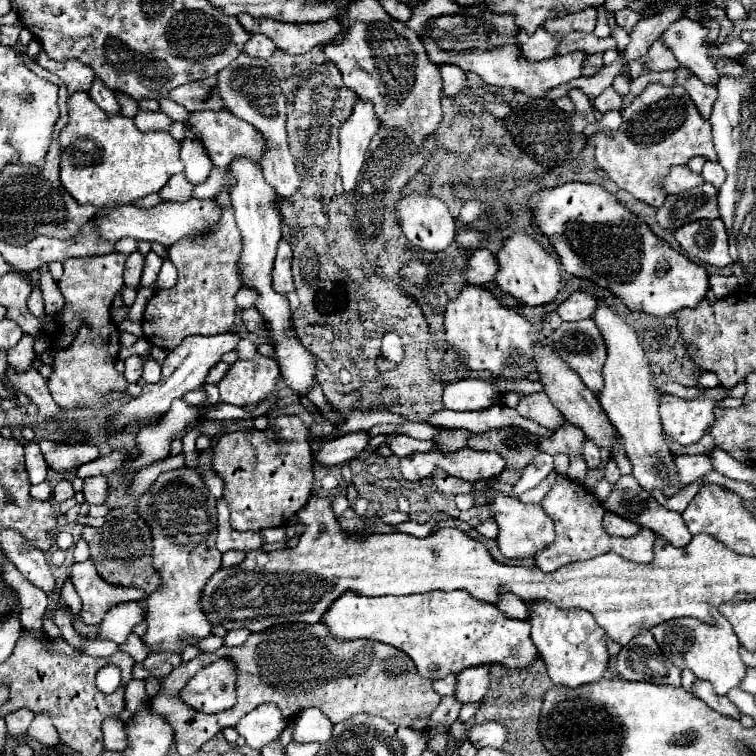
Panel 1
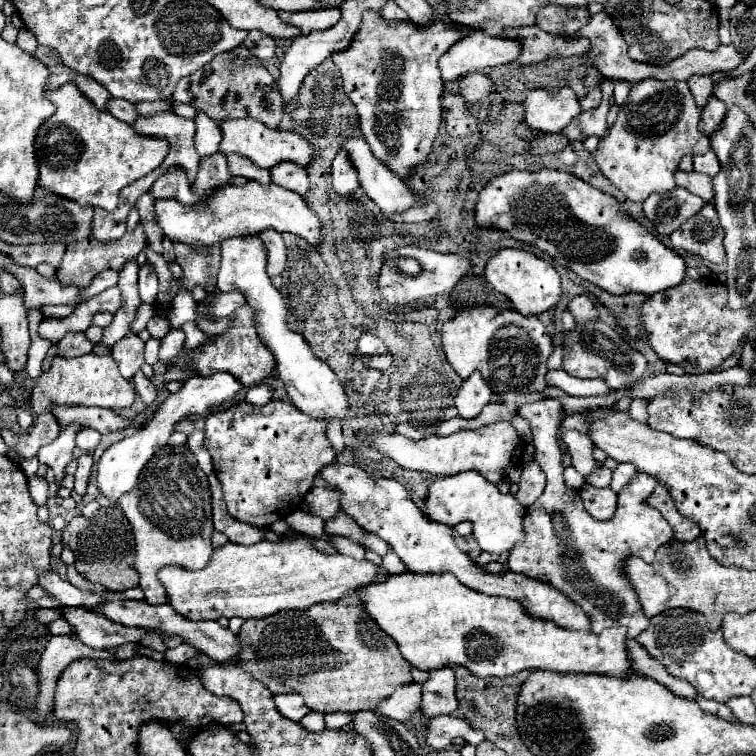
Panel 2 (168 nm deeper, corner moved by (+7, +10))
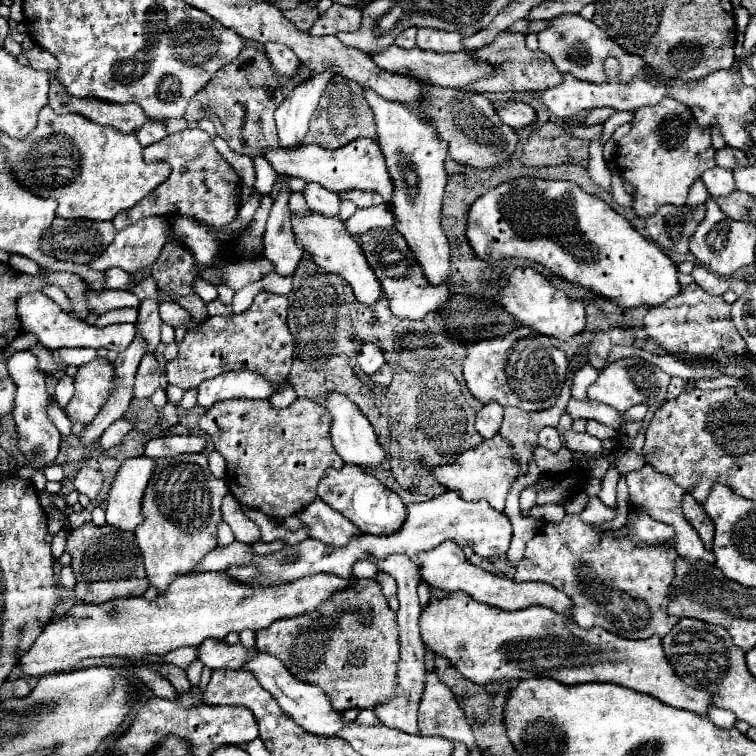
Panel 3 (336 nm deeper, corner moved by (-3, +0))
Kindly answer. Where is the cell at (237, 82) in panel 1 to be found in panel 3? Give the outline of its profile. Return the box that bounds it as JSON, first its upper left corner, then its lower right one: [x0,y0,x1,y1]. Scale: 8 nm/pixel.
[302,184,340,216]

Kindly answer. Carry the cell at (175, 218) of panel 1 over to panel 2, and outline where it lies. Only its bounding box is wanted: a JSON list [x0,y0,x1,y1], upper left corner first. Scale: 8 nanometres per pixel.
[154,180,322,246]

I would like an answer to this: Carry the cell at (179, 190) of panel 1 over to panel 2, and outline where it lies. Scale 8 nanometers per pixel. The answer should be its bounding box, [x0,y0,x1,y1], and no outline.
[150,168,202,206]

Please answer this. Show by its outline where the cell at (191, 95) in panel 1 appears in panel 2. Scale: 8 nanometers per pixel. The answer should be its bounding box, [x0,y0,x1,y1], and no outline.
[172,46,284,128]

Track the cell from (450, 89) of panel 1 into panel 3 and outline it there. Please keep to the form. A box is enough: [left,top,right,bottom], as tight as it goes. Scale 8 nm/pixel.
[496,100,534,128]

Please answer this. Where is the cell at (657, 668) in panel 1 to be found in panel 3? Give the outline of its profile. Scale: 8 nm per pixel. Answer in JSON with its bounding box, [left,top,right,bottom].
[708,706,736,728]

